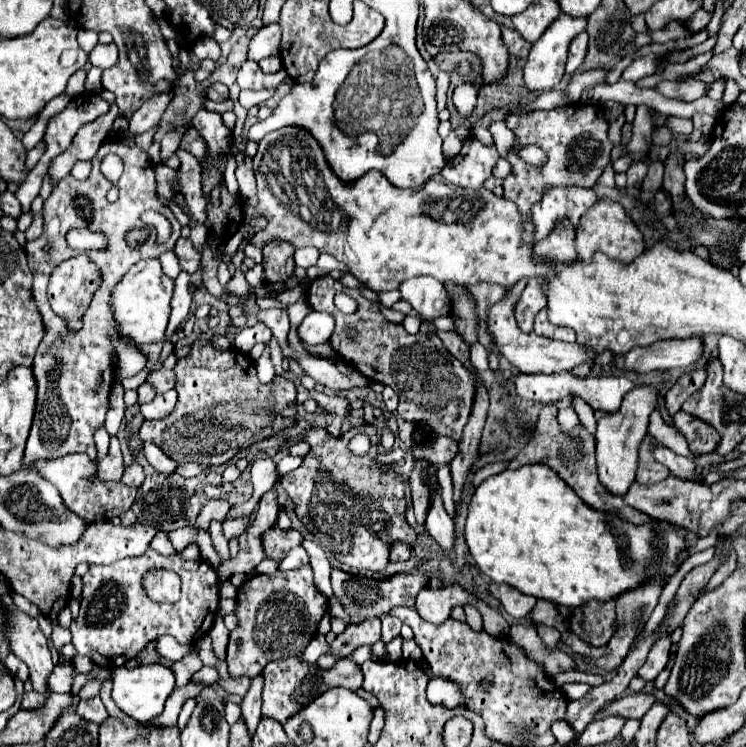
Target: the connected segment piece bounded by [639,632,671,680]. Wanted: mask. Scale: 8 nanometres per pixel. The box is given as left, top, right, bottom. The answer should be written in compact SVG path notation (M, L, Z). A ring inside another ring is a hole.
M659 632L659 638L657 642L653 642L647 662L639 670L639 676L645 680L657 678L657 674L665 668L669 660L669 650L671 650L671 632Z

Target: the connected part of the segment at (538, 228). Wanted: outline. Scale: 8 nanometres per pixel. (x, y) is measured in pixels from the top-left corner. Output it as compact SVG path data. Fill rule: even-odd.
M561 188L549 190L541 204L533 206L533 226L535 226L535 240L547 238L557 224L571 222L573 226L579 224L581 216L597 204L597 194L591 188Z

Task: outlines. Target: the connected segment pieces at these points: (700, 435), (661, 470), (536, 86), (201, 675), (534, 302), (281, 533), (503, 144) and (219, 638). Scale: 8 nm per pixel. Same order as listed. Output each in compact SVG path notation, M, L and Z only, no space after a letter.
M677 412L677 416L673 418L673 426L687 438L691 452L707 454L707 452L715 450L719 434L709 424L697 420L685 412Z
M647 436L645 442L641 444L641 450L639 450L637 482L641 482L641 484L657 484L657 482L665 480L667 474L671 474L671 472L651 456L651 450L649 450L649 436Z
M561 14L547 30L545 34L533 44L531 52L529 52L529 58L527 58L527 64L523 68L525 72L525 84L531 92L539 92L539 90L551 90L555 88L563 74L565 74L565 62L567 62L567 50L569 50L569 44L571 40L585 32L587 28L587 18L581 16L581 18L575 18L575 16L569 16L569 14Z
M201 668L197 674L193 674L191 682L201 684L201 686L211 686L217 682L217 678L219 678L219 674L215 668Z
M541 276L529 278L527 288L519 296L519 304L517 304L515 318L517 318L519 328L523 332L527 332L527 334L533 332L535 314L547 306L547 294L543 292L543 282L545 282L545 278L541 278Z
M275 526L273 530L269 530L269 534L265 534L265 554L275 562L281 562L291 548L301 544L303 544L303 536L295 528L281 530Z
M504 121L491 123L488 130L492 134L500 157L506 159L508 152L514 149L517 145L514 133L507 129Z
M218 616L208 635L211 636L211 640L213 640L213 650L215 650L215 654L217 654L219 660L225 658L225 648L227 648L227 638L229 638L229 634L230 631L227 630L224 625L222 617Z

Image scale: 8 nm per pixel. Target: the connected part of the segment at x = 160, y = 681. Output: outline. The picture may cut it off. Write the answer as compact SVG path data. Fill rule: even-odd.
M143 664L133 670L125 666L113 670L113 700L125 714L135 718L137 722L149 722L151 718L159 716L165 708L165 700L173 690L175 690L175 674L169 666Z

